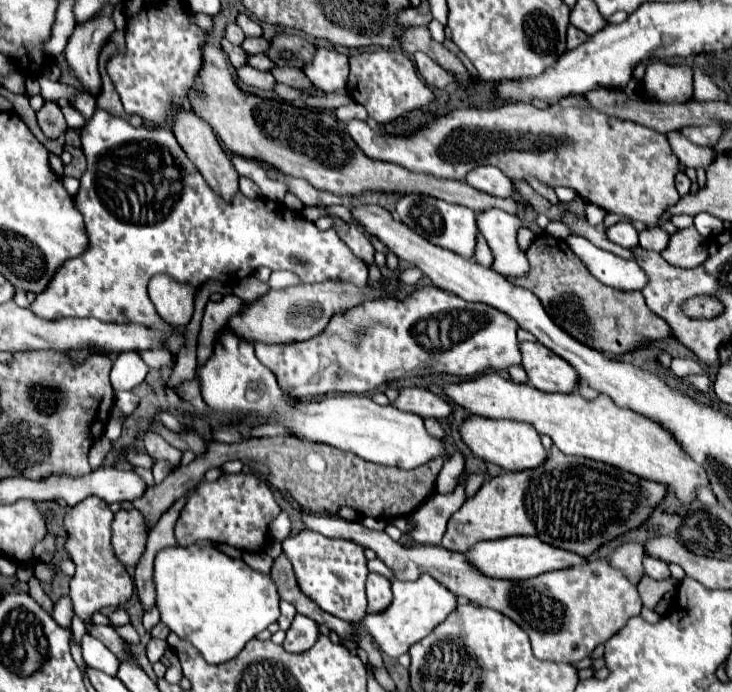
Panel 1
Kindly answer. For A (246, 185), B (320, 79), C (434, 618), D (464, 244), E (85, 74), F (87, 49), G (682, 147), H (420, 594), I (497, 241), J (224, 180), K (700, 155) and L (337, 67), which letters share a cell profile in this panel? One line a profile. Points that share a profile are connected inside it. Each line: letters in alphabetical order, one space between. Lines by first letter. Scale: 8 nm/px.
A
B L
C H
D
E F
G K
I
J

